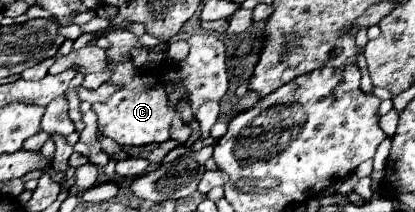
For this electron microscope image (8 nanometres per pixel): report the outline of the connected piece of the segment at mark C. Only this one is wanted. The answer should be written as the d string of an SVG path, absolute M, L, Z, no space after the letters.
M117 30L117 32L109 32L105 38L109 40L107 70L111 72L105 84L115 84L119 86L119 90L113 96L109 96L105 102L93 104L91 110L99 118L97 120L99 130L107 138L119 144L147 146L147 144L165 142L169 140L173 118L181 118L179 106L183 102L191 102L191 110L195 116L201 104L209 100L219 102L227 94L229 78L227 78L227 66L225 66L225 46L213 32L193 34L187 40L189 54L185 60L163 62L155 68L135 66L131 50L143 48L137 34L129 30Z

